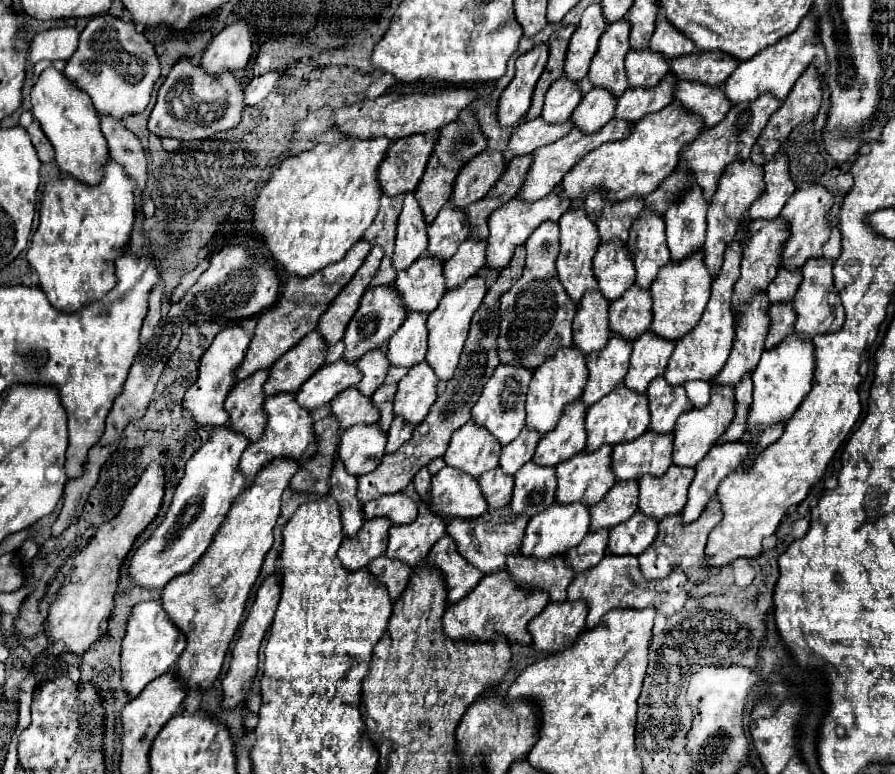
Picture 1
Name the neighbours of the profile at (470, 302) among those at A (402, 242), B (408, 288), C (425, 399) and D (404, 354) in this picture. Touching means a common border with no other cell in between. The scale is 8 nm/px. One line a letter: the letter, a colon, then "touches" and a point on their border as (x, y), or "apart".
A: apart
B: touches (438, 303)
C: touches (432, 370)
D: touches (426, 338)

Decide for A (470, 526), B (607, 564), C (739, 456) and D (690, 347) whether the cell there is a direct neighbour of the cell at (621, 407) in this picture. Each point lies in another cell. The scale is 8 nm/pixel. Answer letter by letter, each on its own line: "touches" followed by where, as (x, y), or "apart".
A: apart
B: apart
C: apart
D: apart

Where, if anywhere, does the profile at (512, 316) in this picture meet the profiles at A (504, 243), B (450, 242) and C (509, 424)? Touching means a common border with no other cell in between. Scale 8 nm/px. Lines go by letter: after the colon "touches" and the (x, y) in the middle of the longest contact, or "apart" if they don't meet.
A: touches (537, 227)
B: apart
C: touches (518, 366)

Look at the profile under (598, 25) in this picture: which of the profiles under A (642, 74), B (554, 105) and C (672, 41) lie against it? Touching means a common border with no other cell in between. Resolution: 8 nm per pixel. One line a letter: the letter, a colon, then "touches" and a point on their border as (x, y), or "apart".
A: apart
B: touches (570, 79)
C: apart

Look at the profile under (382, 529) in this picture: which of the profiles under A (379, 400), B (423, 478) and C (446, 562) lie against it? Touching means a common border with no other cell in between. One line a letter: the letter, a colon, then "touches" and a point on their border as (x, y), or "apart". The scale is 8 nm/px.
A: apart
B: apart
C: apart

